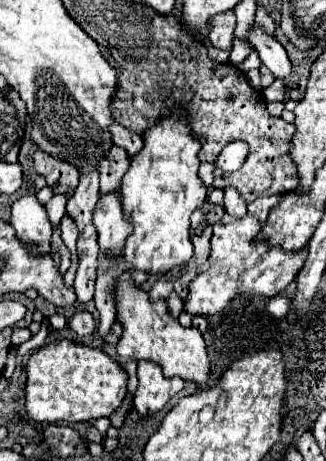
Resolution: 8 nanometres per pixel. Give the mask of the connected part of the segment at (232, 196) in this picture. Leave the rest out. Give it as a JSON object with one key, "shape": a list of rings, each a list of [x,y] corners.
{"shape":[[[226,188],[224,190],[224,208],[232,218],[244,218],[246,216],[246,202],[242,200],[242,196],[238,196],[234,192],[234,188]]]}

